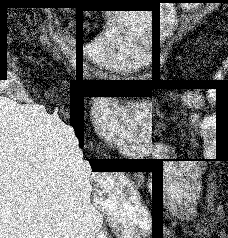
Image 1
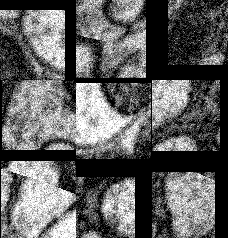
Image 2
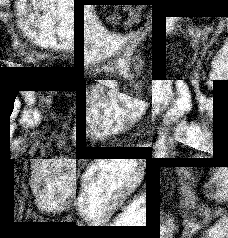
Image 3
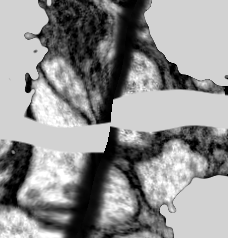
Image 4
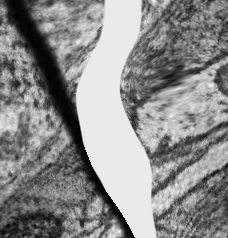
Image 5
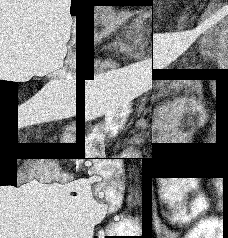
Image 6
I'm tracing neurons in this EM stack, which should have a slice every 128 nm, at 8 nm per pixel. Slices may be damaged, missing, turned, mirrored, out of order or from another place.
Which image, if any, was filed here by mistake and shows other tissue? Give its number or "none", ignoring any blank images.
5

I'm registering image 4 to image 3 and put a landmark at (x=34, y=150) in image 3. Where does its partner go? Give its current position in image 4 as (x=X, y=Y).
(x=186, y=132)

